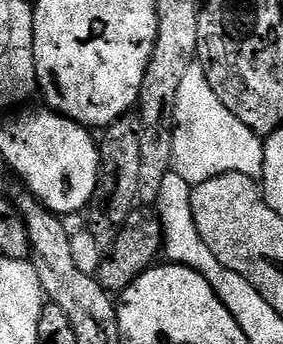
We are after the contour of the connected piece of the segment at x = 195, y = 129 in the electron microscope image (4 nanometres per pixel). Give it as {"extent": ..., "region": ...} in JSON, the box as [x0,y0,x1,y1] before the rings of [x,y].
{"extent":[171,61,264,183],"region":[[[198,61],[189,65],[177,88],[171,136],[171,171],[177,177],[185,177],[187,183],[204,183],[225,173],[241,173],[250,179],[262,180],[264,140],[241,125],[241,121],[221,105],[221,97],[213,93],[213,85],[209,85],[209,77]]]}

